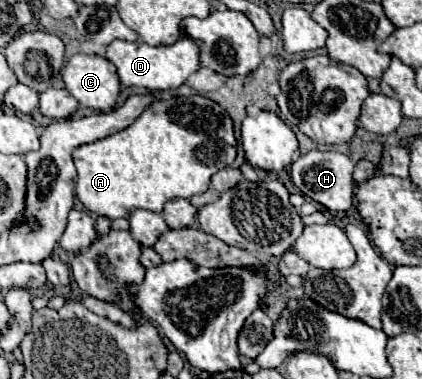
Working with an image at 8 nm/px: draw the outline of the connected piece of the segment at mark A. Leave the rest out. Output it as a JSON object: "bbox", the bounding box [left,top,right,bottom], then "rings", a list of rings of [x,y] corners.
{"bbox":[73,95,237,219],"rings":[[[169,95],[155,99],[143,115],[129,125],[127,129],[103,137],[99,141],[81,145],[73,151],[73,161],[77,167],[77,197],[81,203],[97,213],[107,215],[109,219],[129,217],[135,209],[163,211],[163,205],[169,199],[189,199],[197,193],[205,193],[211,177],[231,165],[237,155],[237,141],[233,135],[233,121],[229,113],[219,107],[215,101],[201,95]]]}

